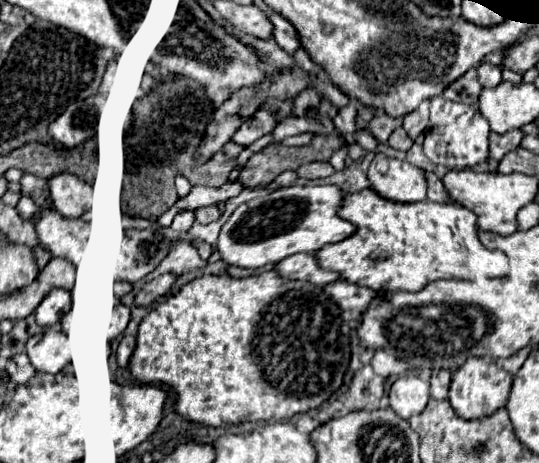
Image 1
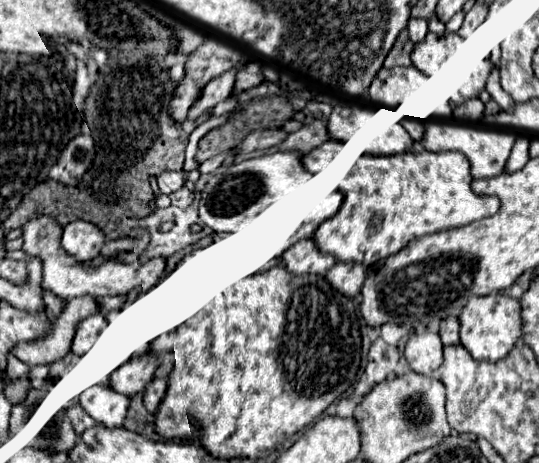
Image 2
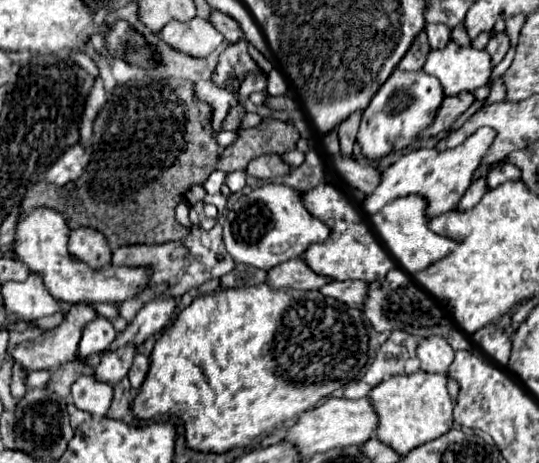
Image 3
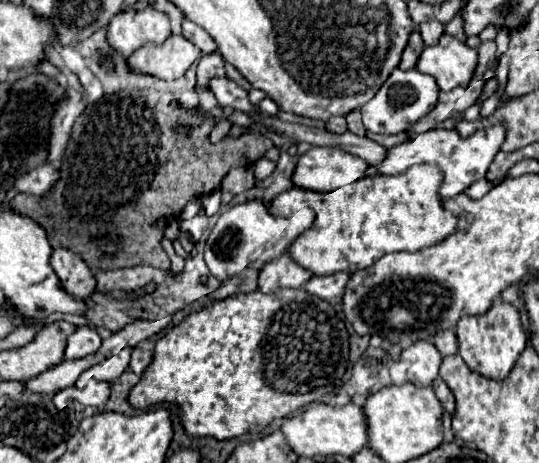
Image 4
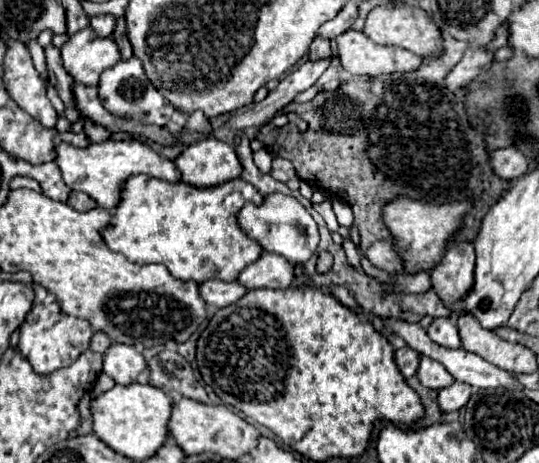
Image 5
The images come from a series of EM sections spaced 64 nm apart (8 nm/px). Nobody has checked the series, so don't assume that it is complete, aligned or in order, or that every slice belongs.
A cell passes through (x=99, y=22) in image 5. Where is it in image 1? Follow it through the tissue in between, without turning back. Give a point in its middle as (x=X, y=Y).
(x=490, y=76)

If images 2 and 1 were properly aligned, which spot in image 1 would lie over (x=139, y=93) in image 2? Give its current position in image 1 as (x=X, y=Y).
(x=186, y=102)

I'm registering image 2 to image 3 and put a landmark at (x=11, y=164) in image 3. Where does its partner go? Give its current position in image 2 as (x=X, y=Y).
(x=9, y=160)

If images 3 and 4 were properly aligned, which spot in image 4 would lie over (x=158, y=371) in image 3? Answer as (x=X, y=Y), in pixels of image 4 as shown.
(x=162, y=361)

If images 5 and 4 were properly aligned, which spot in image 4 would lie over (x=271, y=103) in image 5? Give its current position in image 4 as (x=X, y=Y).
(x=253, y=112)

